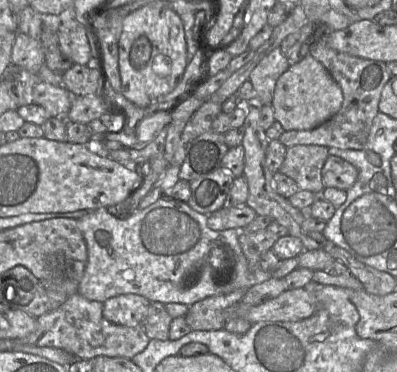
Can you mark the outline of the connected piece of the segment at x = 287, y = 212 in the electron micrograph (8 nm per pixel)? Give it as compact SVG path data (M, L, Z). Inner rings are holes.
M245 107L246 119L243 124L244 137L241 146L244 149L244 171L243 175L248 183L248 198L246 204L251 207L258 215L268 216L273 221L278 222L287 228L289 235L297 237L303 243L305 250L323 249L327 243L322 232L308 230L306 226L306 212L294 207L289 199L281 196L275 190L273 173L265 163L265 153L269 144L265 131L259 125L260 108Z

